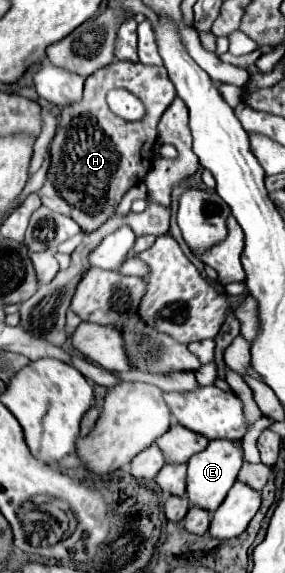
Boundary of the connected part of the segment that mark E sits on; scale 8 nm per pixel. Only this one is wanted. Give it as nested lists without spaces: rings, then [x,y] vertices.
[[[228,439],[210,441],[204,451],[200,451],[198,455],[194,455],[188,461],[186,495],[188,495],[190,503],[198,505],[202,509],[208,509],[208,511],[216,511],[222,505],[222,501],[226,499],[230,487],[234,485],[242,463],[244,463],[244,451],[240,445],[236,445],[234,441],[228,441]]]

